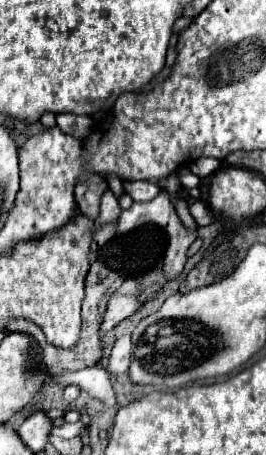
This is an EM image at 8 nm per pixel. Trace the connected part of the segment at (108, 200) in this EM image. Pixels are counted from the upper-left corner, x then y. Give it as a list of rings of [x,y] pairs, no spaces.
[[[107,189],[101,197],[101,215],[95,219],[95,229],[101,227],[101,223],[111,223],[111,221],[117,221],[121,209],[119,209],[119,203],[117,203],[117,197],[113,195],[111,189]]]

